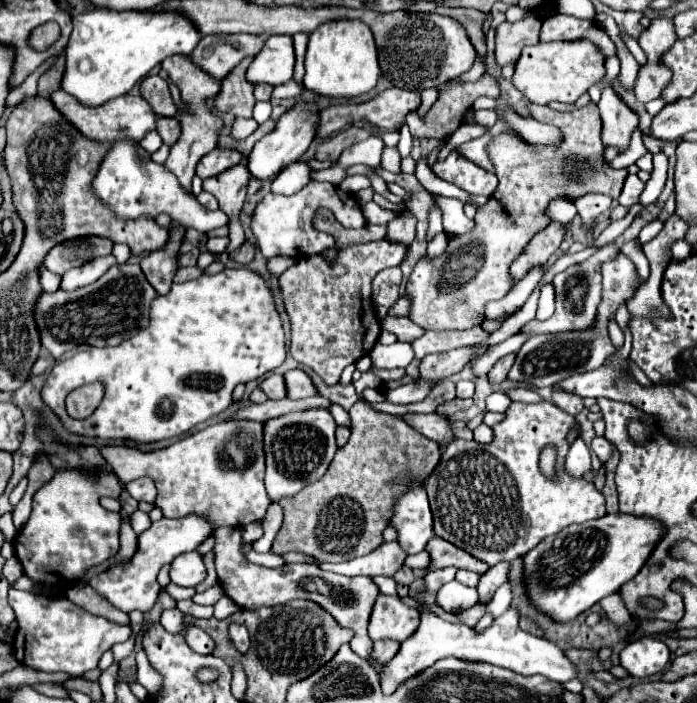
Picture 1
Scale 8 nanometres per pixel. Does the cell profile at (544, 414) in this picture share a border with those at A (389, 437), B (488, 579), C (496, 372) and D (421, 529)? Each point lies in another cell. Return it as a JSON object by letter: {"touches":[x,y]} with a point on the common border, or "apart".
{"A":{"touches":[436,464]},"B":{"touches":[499,561]},"C":"apart","D":{"touches":[430,510]}}

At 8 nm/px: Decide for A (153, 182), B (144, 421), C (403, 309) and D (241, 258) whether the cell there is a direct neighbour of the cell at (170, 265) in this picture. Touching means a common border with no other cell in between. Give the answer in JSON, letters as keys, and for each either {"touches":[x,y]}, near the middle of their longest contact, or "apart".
{"A":{"touches":[179,224]},"B":{"touches":[168,290]},"C":"apart","D":"apart"}

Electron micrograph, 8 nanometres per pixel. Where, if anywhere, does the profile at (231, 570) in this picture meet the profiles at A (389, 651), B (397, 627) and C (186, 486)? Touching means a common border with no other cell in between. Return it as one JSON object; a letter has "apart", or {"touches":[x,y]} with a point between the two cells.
{"A":{"touches":[372,658]},"B":{"touches":[369,619]},"C":{"touches":[227,525]}}

